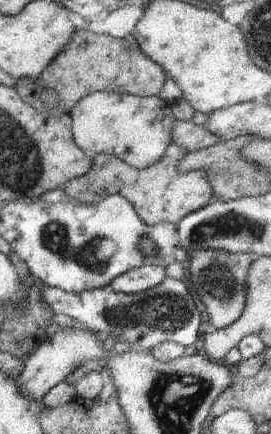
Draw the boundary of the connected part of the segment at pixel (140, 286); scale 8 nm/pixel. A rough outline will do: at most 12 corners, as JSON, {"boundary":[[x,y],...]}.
{"boundary":[[133,268],[117,276],[110,287],[139,294],[161,284],[165,268]]}

